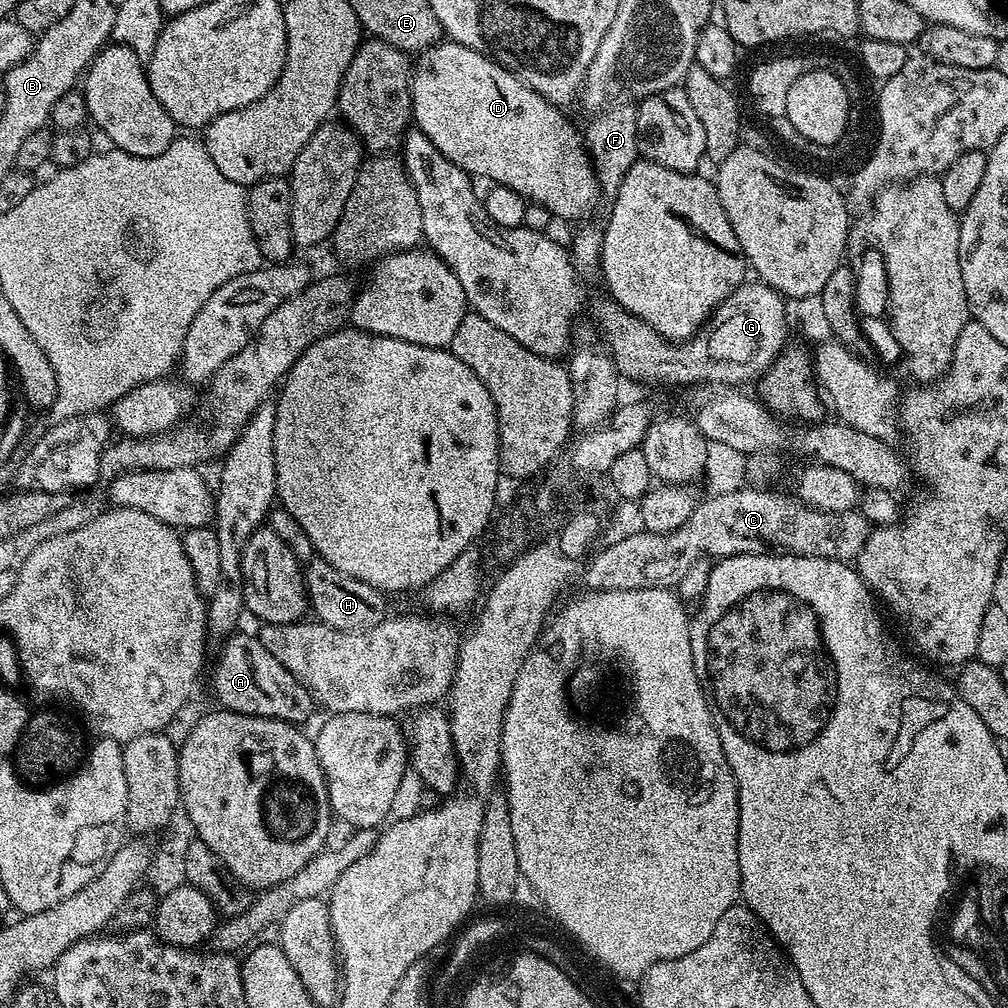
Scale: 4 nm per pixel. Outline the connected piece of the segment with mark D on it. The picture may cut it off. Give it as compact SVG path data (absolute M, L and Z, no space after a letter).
M437 43L419 53L417 60L420 61L415 61L412 69L412 120L415 127L420 128L422 134L426 134L426 138L430 138L430 142L434 142L434 146L438 146L438 150L442 154L446 154L446 158L450 158L450 162L454 162L459 168L463 168L473 178L485 176L486 179L492 180L488 182L495 182L497 185L514 190L518 195L524 197L525 201L546 206L546 210L550 210L553 217L559 219L561 216L564 220L580 220L599 200L602 200L600 183L596 177L596 170L592 166L592 158L588 154L585 137L582 135L581 129L579 132L564 117L565 109L563 107L551 104L546 98L542 98L542 94L538 94L519 76L508 72L500 64L497 64L492 57L484 56L480 52L470 50L461 44Z

